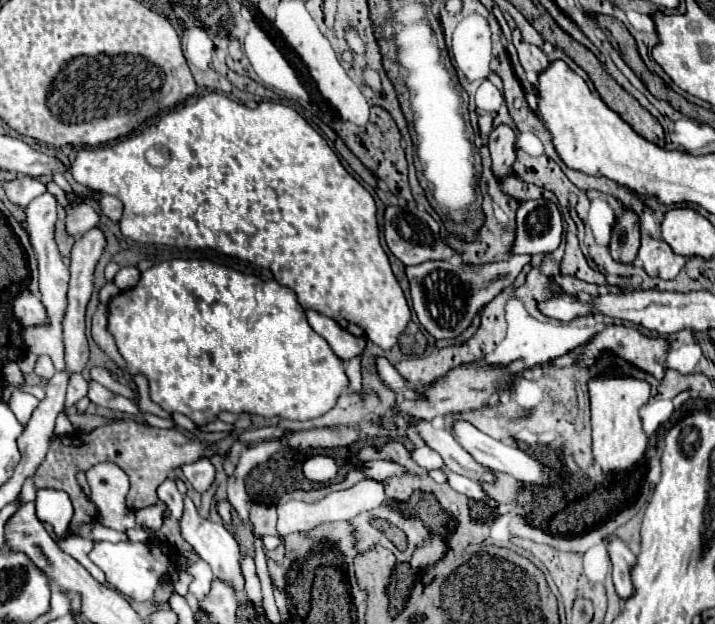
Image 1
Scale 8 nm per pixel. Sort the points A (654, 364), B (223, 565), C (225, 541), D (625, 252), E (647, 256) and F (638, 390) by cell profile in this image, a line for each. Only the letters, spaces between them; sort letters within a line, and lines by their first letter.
A
B C
D
E
F

